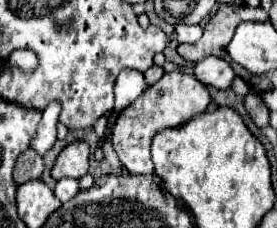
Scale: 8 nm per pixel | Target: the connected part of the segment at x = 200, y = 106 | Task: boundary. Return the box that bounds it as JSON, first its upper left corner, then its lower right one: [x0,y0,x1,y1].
[113,72,211,174]

